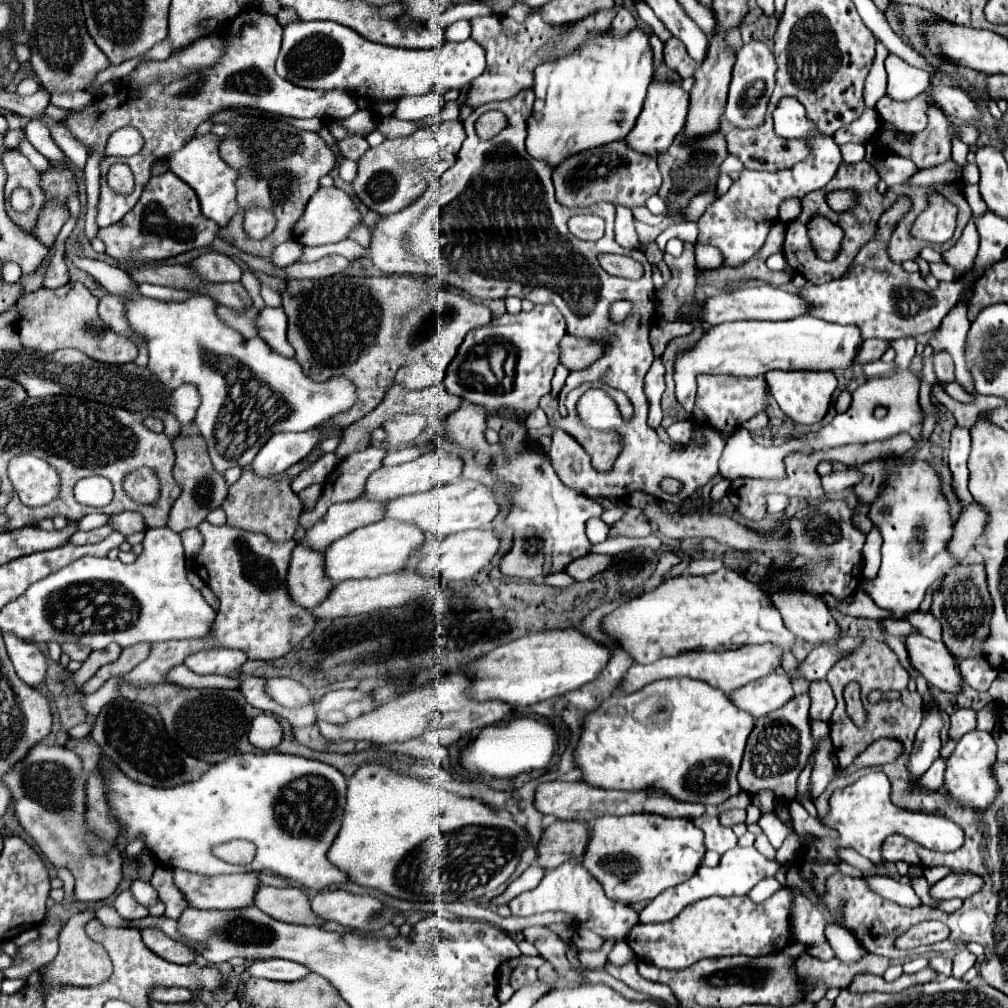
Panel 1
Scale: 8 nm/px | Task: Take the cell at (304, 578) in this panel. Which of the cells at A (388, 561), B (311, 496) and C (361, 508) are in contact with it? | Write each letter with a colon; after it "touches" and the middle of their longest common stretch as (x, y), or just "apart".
A: touches (325, 572)
B: apart
C: touches (310, 548)

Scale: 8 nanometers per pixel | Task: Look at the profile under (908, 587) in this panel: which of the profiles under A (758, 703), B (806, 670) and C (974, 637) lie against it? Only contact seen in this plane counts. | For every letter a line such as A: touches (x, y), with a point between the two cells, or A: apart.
A: apart
B: apart
C: touches (949, 570)

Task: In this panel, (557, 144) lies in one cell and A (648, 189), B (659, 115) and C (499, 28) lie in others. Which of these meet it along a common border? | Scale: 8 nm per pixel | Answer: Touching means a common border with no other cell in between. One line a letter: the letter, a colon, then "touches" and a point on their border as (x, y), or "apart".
A: touches (587, 150)
B: touches (640, 111)
C: touches (563, 57)

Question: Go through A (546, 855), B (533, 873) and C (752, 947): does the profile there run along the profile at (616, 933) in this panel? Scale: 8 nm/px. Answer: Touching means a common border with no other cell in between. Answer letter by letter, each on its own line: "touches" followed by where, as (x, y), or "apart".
A: touches (563, 862)
B: touches (528, 889)
C: touches (629, 930)

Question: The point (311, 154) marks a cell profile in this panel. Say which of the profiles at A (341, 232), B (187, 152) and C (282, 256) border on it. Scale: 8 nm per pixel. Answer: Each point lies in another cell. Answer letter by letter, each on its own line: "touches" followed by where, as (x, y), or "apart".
A: touches (303, 211)
B: touches (235, 182)
C: touches (278, 245)

